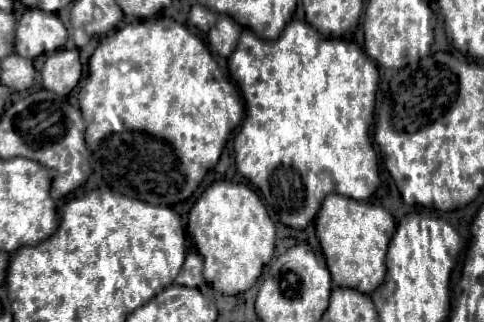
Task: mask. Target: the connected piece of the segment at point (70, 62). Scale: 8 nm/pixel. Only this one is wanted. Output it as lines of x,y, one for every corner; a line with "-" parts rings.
57,50
53,52
41,70
43,86
59,96
67,96
81,78
81,62
79,62
79,50

